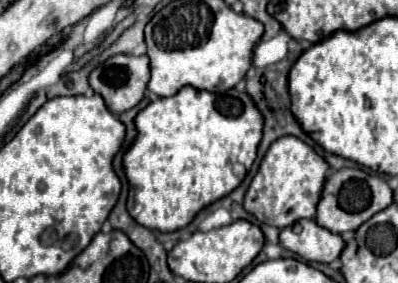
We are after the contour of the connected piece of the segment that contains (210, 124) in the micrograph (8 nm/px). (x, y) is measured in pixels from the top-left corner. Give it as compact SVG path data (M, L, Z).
M183 87L173 97L151 101L135 117L135 125L139 135L131 149L123 155L125 175L129 179L127 209L139 225L153 231L177 231L181 227L187 227L201 209L233 193L243 179L233 175L231 165L239 161L251 169L257 157L259 141L263 137L261 111L255 107L253 99L247 93L237 89L217 95L211 91L199 91L195 87Z

